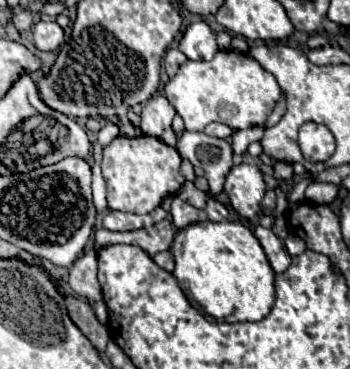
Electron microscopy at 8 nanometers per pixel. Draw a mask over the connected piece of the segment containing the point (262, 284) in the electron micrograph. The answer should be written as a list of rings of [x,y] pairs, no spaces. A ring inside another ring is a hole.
[[[222,221],[222,223],[194,223],[184,227],[182,231],[176,233],[174,247],[172,247],[174,259],[176,259],[176,273],[180,281],[186,285],[190,297],[194,303],[208,313],[214,319],[224,319],[236,311],[240,305],[240,321],[260,321],[270,313],[270,307],[274,305],[276,291],[274,291],[274,271],[268,263],[268,257],[254,237],[254,233],[244,227],[238,221]]]

